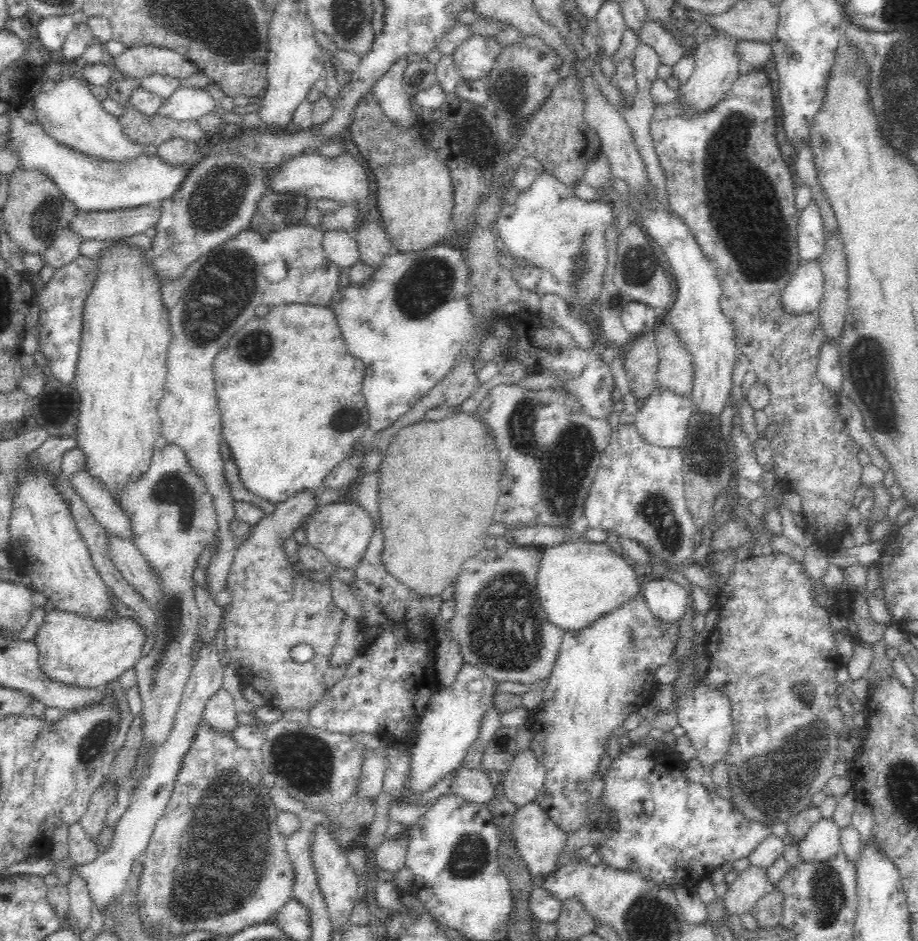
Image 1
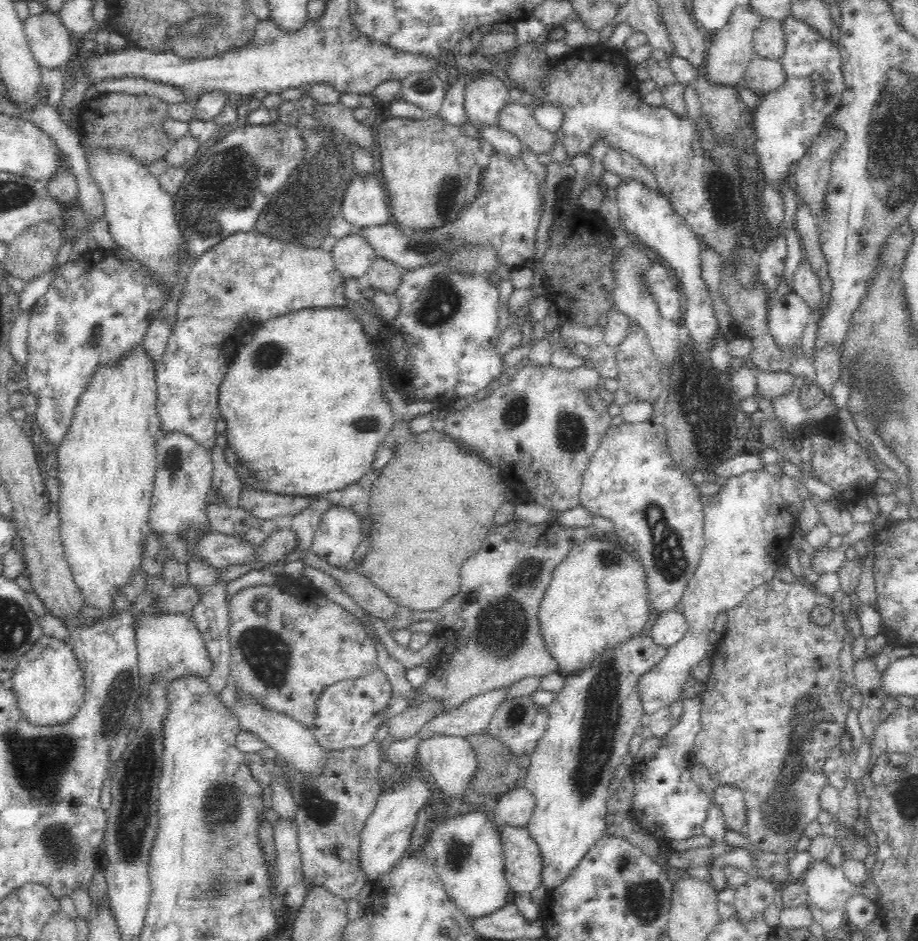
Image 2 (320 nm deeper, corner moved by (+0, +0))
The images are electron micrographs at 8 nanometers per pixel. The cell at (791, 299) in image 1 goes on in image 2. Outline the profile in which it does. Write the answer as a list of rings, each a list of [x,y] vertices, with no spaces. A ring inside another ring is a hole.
[[[789,292],[777,296],[769,307],[767,325],[779,346],[794,347],[800,344],[806,325],[811,323],[813,308],[802,295]]]

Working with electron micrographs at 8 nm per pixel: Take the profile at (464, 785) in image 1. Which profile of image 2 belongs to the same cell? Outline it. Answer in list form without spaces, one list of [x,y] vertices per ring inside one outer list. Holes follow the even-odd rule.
[[[440,735],[422,740],[418,746],[417,763],[434,776],[436,786],[447,796],[462,796],[472,791],[472,782],[478,775],[478,759],[472,745],[460,736]]]

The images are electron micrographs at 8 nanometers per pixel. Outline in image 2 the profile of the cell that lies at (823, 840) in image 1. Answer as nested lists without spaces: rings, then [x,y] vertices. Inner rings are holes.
[[[828,858],[812,861],[800,881],[807,892],[807,900],[824,912],[844,910],[847,901],[858,894],[841,866],[832,866]]]

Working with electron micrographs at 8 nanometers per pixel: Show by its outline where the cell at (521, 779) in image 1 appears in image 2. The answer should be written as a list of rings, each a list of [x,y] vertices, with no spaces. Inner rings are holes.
[[[522,786],[510,790],[505,798],[501,798],[498,804],[491,809],[495,813],[500,824],[511,826],[527,826],[536,807],[534,794]]]

